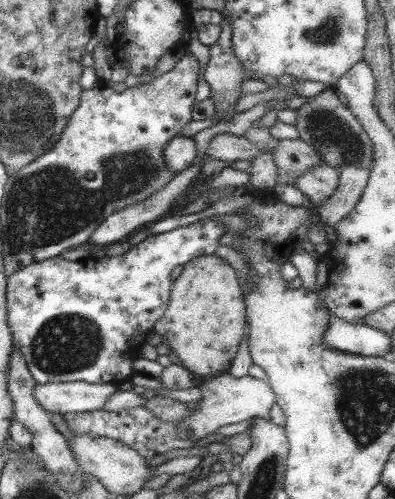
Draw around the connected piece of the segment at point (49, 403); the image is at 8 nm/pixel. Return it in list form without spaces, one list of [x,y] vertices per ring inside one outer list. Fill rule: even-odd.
[[[81,381],[37,384],[35,397],[49,413],[94,412],[104,408],[107,400],[120,388],[114,383],[90,384]]]

